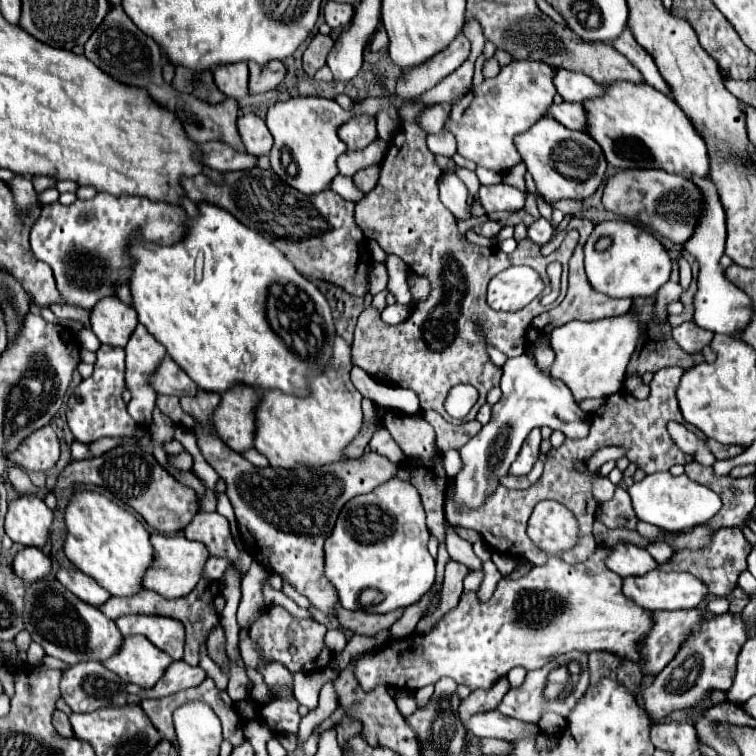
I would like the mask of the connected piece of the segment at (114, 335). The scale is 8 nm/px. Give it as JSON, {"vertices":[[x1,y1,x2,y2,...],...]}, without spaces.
{"vertices":[[116,296,102,298,92,308,90,322,92,322,92,332,98,336,98,340,114,348,124,348,130,334,138,326,134,308,120,302]]}

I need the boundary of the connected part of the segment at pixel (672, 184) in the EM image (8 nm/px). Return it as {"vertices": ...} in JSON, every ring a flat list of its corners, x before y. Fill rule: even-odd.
{"vertices":[[620,170,608,178,602,204,606,210,640,222,680,246,690,240,698,226,698,216,702,216,702,194,698,192,698,186,680,174,668,174,662,170]]}

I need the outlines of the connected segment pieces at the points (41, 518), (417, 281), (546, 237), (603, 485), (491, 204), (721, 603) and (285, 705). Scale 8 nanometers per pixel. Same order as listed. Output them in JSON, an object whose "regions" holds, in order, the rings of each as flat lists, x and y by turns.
{"regions":[[[26,494,8,504,6,534,22,546,42,548,50,540,52,510,38,496]],[[414,274,408,284,410,284,410,292,412,292,412,304,422,302,422,300,428,298,428,294,430,294,430,284,428,284,428,280,424,280,422,276,416,276,416,274]],[[538,218,532,226,528,226,528,238,540,246,550,241,552,232,554,232,552,224,544,218]],[[594,474,594,479,592,483,592,493,593,497,598,500,598,502,606,502,614,496,614,490,616,486,608,480,606,476,600,474]],[[494,184,494,186,480,186,478,198,484,206,486,212,502,212,502,210,512,210,518,212,524,208,526,202,526,192,508,186,508,184]],[[710,598,706,604,708,612,712,614,724,614,728,610,728,600,726,598]],[[274,698,272,702,268,702,262,710,260,716,264,718,264,722,270,726,270,730,274,734,278,732,298,732,298,724,300,724,300,714,298,714,298,702,290,700,278,700]]]}

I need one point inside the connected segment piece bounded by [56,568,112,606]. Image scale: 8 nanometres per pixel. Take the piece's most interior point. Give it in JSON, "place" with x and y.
{"place":[80,585]}

